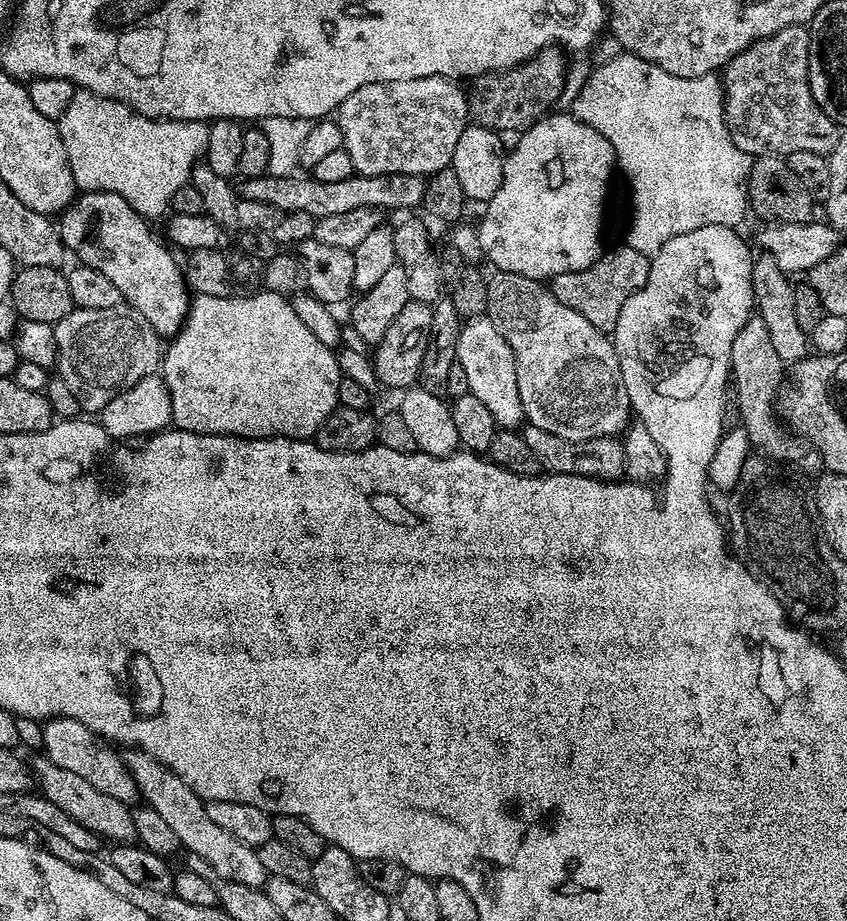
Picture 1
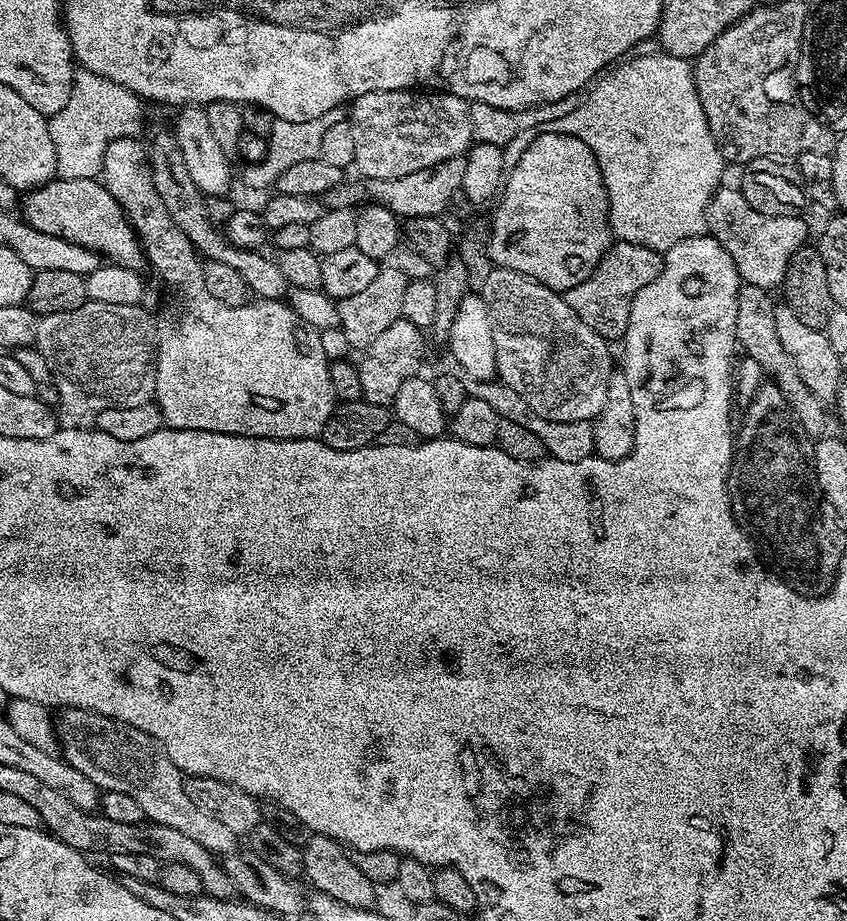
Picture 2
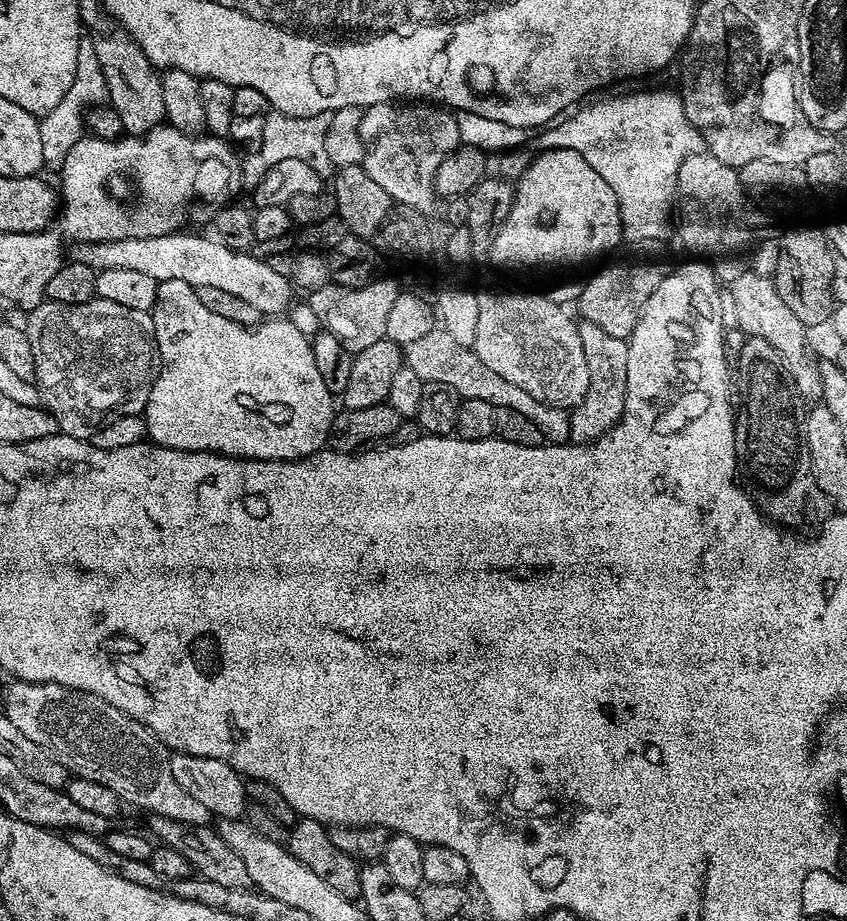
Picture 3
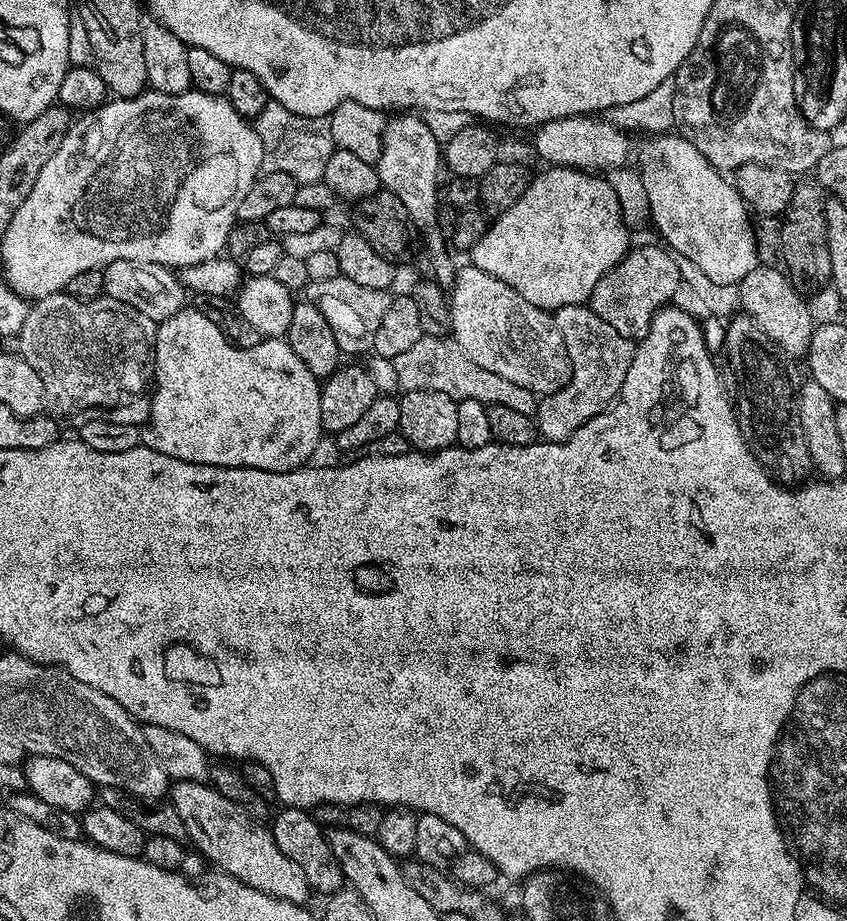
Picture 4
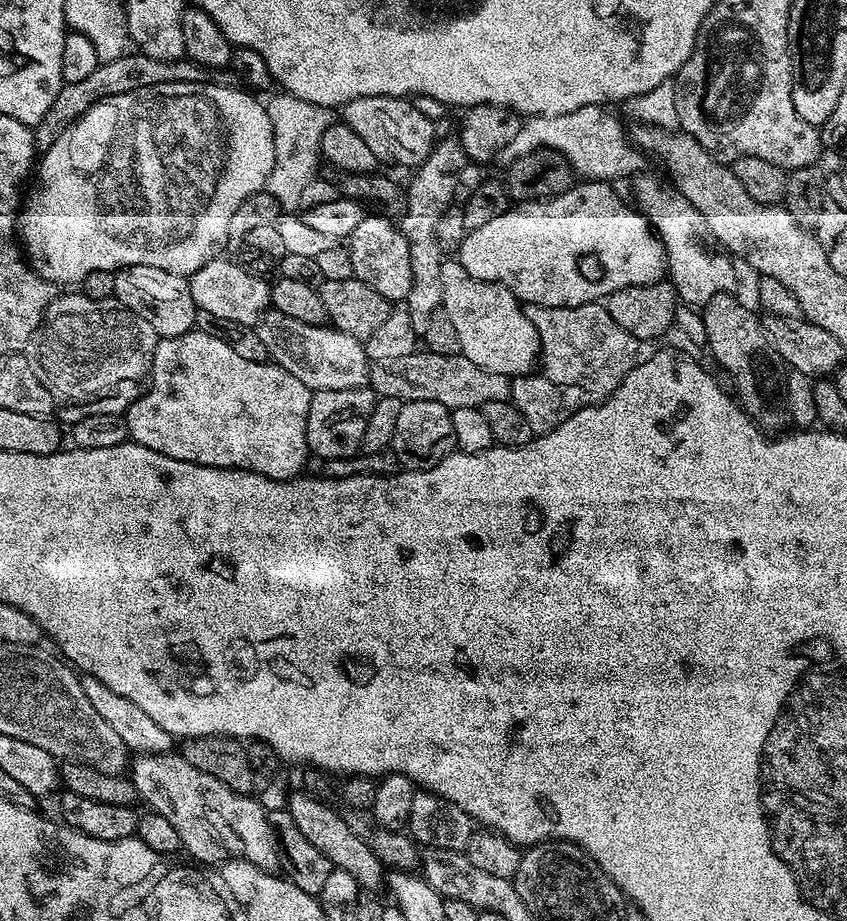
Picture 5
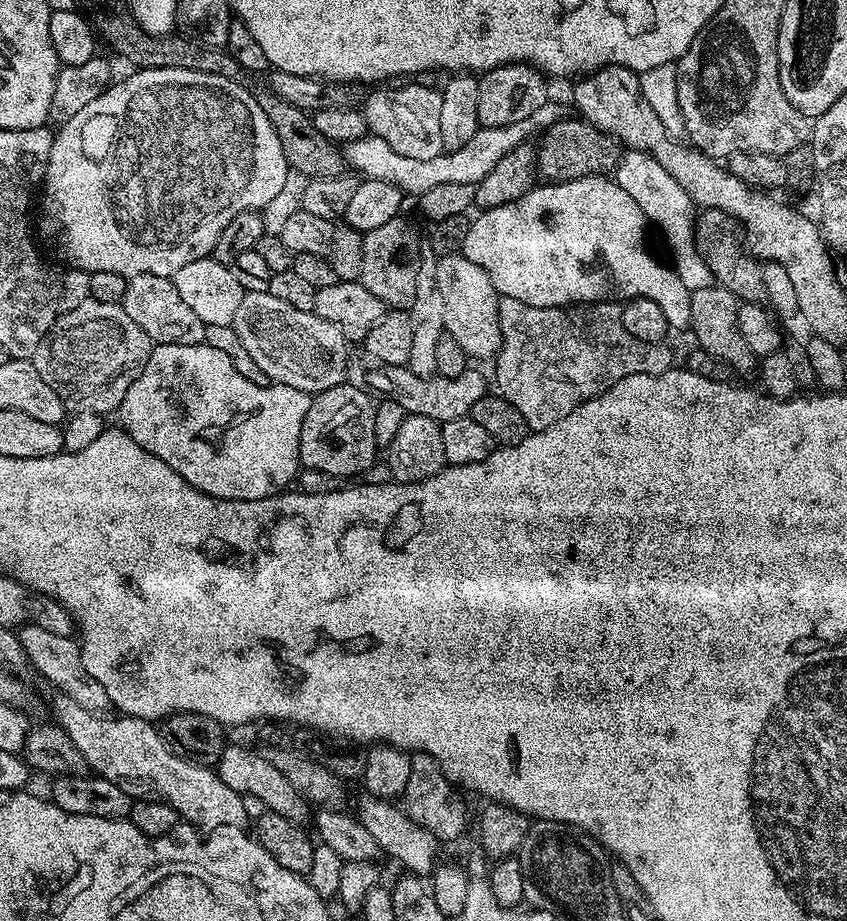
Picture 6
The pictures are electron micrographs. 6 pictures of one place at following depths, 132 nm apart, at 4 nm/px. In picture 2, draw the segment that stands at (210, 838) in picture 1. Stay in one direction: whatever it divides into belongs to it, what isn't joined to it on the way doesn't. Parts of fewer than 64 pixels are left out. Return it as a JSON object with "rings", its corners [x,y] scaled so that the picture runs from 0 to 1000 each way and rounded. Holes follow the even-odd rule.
{"rings":[[[78,769],[70,777],[64,789],[74,824],[87,832],[87,836],[97,836],[97,840],[102,840],[102,845],[106,845],[106,849],[111,849],[115,856],[153,862],[153,866],[163,871],[178,894],[201,897],[204,901],[233,912],[253,927],[280,924],[281,909],[276,901],[257,893],[257,888],[243,884],[243,879],[237,879],[223,866],[217,852],[217,839],[210,836],[210,832],[205,832],[205,827],[201,827],[183,801],[174,799],[158,788],[106,771]]]}

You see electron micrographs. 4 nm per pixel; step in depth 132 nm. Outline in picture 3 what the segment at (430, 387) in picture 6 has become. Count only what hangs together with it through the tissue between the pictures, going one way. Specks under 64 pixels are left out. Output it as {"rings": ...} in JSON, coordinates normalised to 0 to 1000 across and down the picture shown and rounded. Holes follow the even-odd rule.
{"rings":[[[522,354],[508,358],[508,363],[489,371],[476,375],[475,391],[479,398],[489,402],[489,406],[494,406],[494,410],[498,410],[503,417],[522,415],[522,419],[531,419],[549,434],[566,432],[568,436],[579,436],[579,441],[584,443],[597,441],[602,445],[613,445],[619,453],[626,454],[626,458],[630,458],[630,463],[635,463],[635,467],[640,467],[643,479],[664,482],[671,478],[672,444],[635,436],[627,428],[621,428],[621,423],[607,419],[607,415],[597,415],[597,410],[591,410],[584,402],[579,402],[570,395],[557,378],[544,376]]]}

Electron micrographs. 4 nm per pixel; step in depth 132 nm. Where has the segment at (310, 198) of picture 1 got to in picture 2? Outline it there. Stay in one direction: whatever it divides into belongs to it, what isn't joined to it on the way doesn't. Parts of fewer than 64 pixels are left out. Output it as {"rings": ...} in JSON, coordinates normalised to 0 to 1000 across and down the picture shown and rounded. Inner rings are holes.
{"rings":[[[537,169],[536,172],[527,172],[527,176],[517,176],[503,185],[489,185],[489,189],[477,189],[475,193],[431,194],[429,197],[430,204],[425,200],[407,198],[394,202],[394,206],[385,206],[380,216],[384,227],[419,227],[434,218],[455,225],[456,228],[463,229],[471,237],[519,235],[530,229],[531,223],[544,212],[549,186],[549,170]]]}

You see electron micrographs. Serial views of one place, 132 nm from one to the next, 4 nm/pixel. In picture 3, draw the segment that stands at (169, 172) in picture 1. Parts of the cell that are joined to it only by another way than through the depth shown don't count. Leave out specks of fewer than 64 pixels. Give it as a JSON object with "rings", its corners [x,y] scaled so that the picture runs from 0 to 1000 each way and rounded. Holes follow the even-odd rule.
{"rings":[[[106,46],[96,47],[92,54],[92,76],[87,80],[87,89],[83,98],[78,98],[78,106],[59,119],[59,124],[46,127],[50,145],[50,172],[53,179],[61,185],[70,185],[76,179],[78,167],[94,153],[102,143],[102,123],[110,115],[118,115],[128,107],[125,85],[120,85],[120,72],[116,69],[116,59]]]}

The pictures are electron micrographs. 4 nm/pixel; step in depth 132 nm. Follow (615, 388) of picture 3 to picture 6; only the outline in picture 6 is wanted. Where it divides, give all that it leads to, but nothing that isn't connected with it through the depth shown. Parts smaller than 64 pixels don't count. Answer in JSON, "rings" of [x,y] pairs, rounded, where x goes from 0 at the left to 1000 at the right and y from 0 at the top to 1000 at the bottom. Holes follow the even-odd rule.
{"rings":[[[590,321],[590,327],[588,328],[590,381],[583,388],[583,396],[586,395],[584,425],[595,430],[597,436],[602,436],[602,441],[607,441],[607,445],[612,445],[612,450],[616,450],[616,454],[621,454],[621,458],[628,469],[642,469],[649,463],[654,463],[654,458],[668,454],[668,450],[673,450],[684,439],[699,434],[706,428],[711,428],[717,421],[725,419],[725,415],[734,415],[734,410],[744,410],[744,406],[786,406],[786,402],[796,398],[793,382],[789,379],[790,375],[787,372],[758,371],[758,367],[749,367],[749,363],[744,363],[744,358],[739,358],[739,350],[734,350],[736,340],[736,333],[727,328],[677,330],[668,334],[641,334],[640,332],[621,332],[621,328],[612,328],[612,324]]]}

